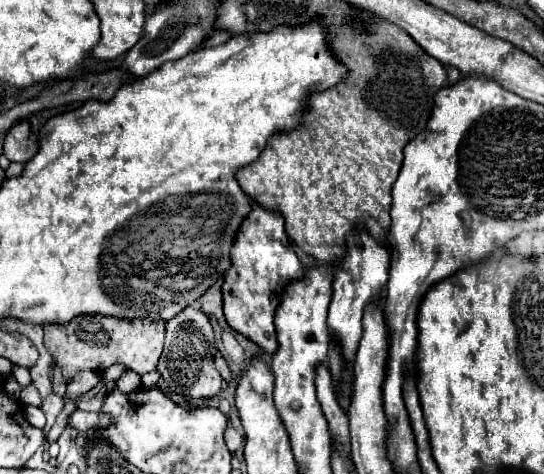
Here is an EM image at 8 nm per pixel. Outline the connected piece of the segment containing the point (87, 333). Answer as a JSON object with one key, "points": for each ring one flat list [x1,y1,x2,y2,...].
{"points":[[81,314,67,324,47,324,45,328,45,346,51,356,57,360,57,366,63,370,65,380,71,380,81,370,103,372,113,364,125,364,127,368,145,374,153,372,163,350,165,322,147,322,147,320,121,320,113,316,93,316]]}

